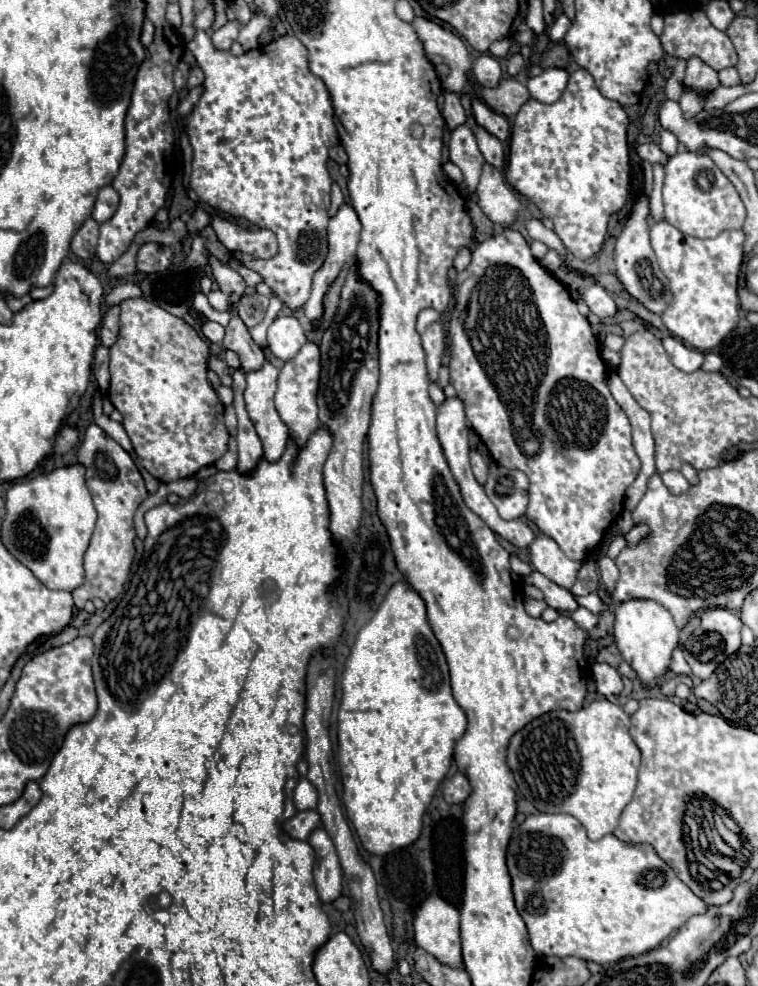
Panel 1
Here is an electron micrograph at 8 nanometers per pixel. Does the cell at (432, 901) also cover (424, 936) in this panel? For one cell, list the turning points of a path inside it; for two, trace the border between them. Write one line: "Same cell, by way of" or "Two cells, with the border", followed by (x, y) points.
Same cell, by way of (421, 925)

